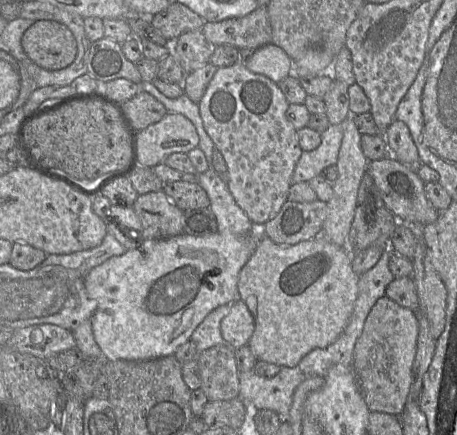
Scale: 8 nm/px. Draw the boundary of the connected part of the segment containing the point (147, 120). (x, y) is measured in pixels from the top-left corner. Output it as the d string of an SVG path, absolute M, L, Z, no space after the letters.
M143 90L133 98L120 102L120 107L135 132L157 123L167 114L164 105Z

